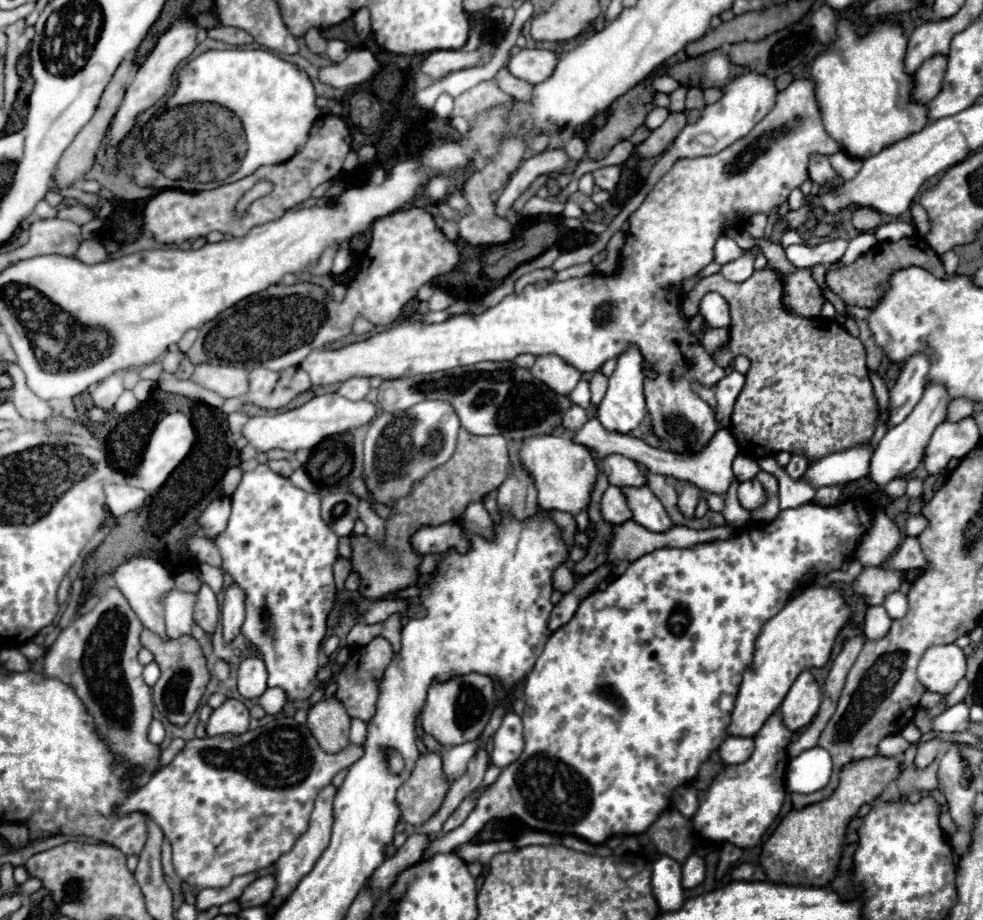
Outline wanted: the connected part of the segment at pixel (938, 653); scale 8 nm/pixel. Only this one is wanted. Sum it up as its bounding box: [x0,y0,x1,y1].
[918,643,966,695]

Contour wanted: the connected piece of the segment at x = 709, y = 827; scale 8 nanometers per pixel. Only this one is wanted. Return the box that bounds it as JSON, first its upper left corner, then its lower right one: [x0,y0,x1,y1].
[692,713,792,849]

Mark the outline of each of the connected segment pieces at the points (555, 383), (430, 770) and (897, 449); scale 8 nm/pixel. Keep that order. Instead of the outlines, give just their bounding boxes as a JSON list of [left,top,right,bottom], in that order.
[[532,355,582,395],[396,753,450,827],[870,385,948,485]]

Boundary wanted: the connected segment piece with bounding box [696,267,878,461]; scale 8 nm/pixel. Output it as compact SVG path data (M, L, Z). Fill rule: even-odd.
M768 267L754 271L742 283L732 283L720 273L714 273L698 281L696 287L720 293L732 309L728 349L716 351L716 363L720 367L728 367L736 355L746 355L752 363L750 371L746 373L744 389L736 399L730 427L738 441L740 453L760 459L772 453L776 455L780 451L790 451L804 455L810 461L818 461L820 457L828 457L828 453L840 453L852 445L862 445L872 439L878 419L878 403L868 377L866 355L860 339L852 337L834 319L804 319L786 311L782 305L782 279L774 269Z

